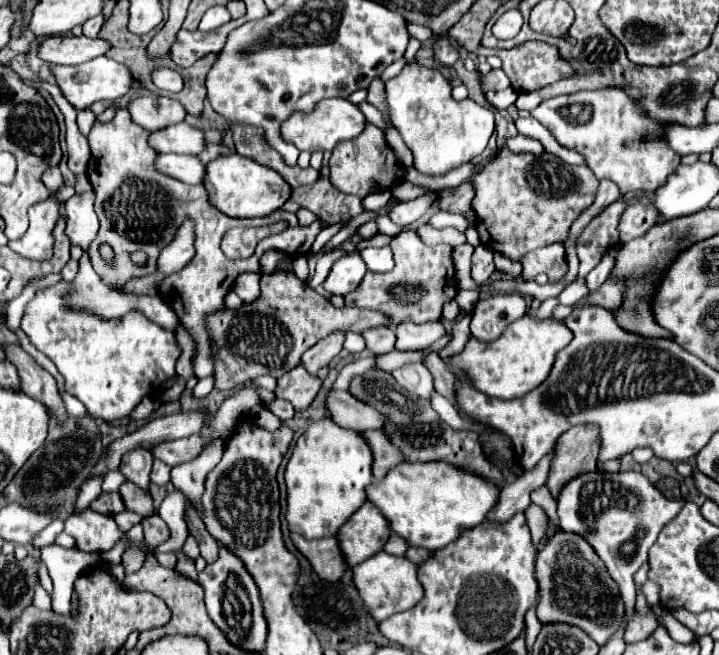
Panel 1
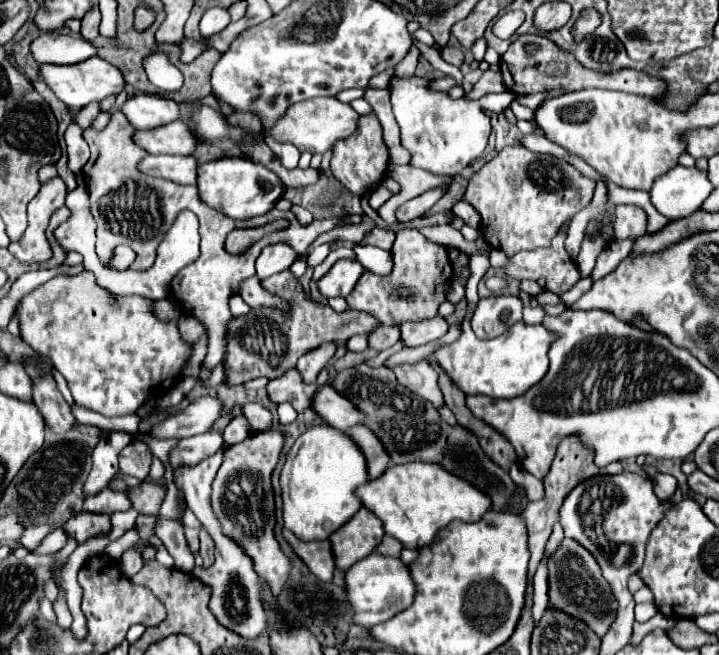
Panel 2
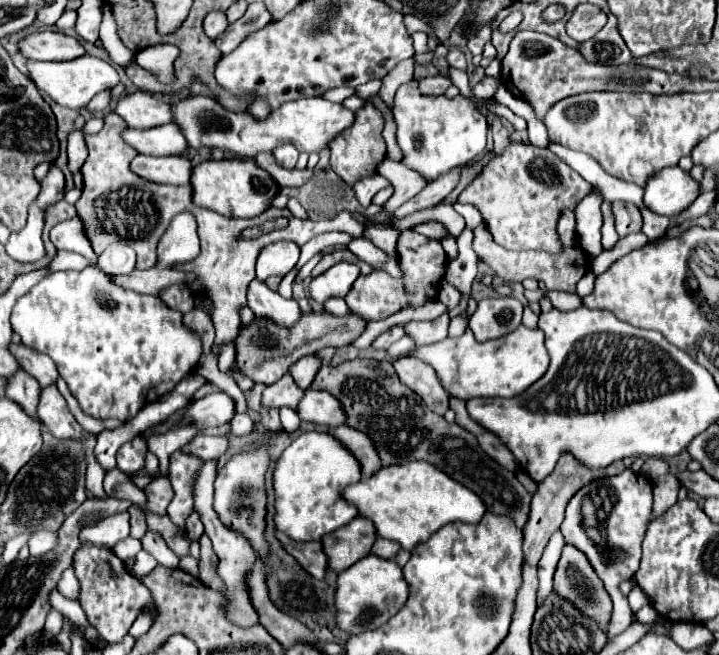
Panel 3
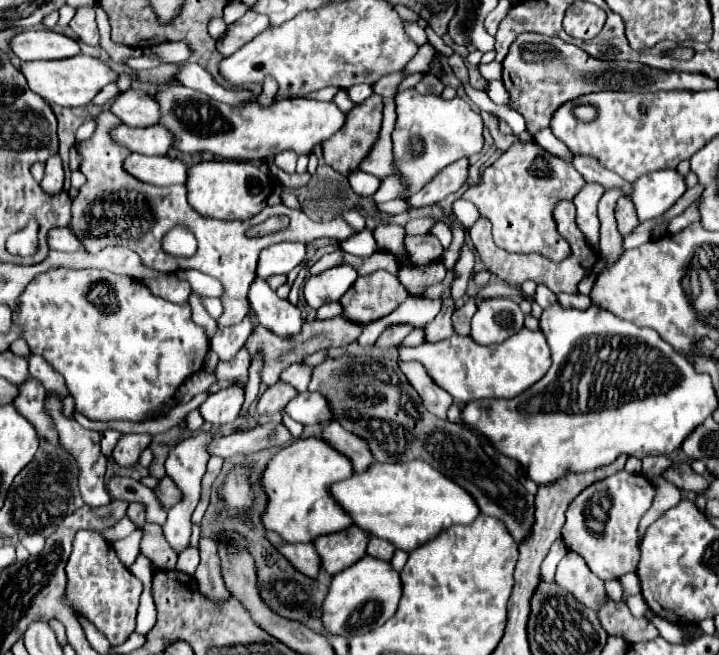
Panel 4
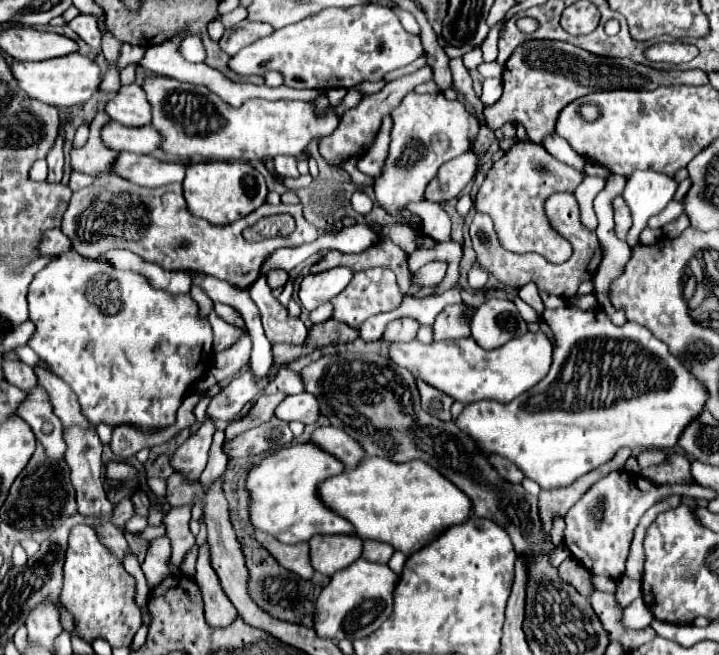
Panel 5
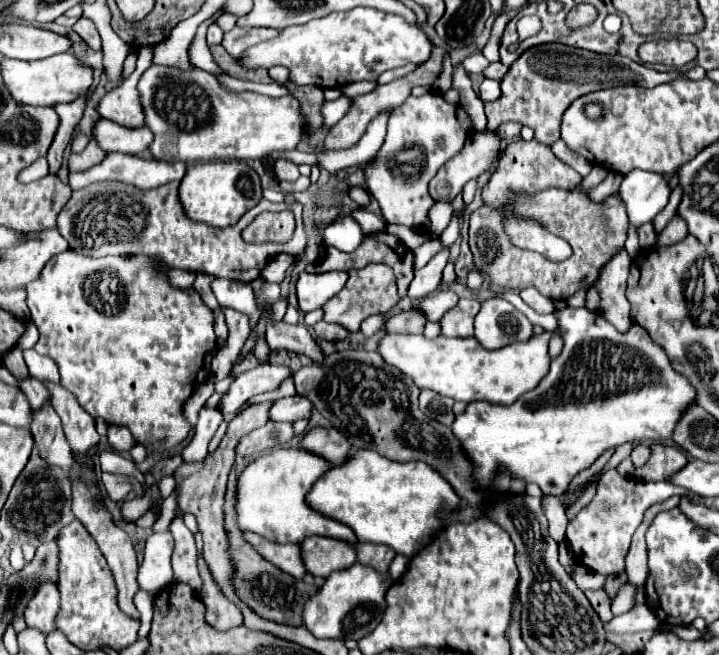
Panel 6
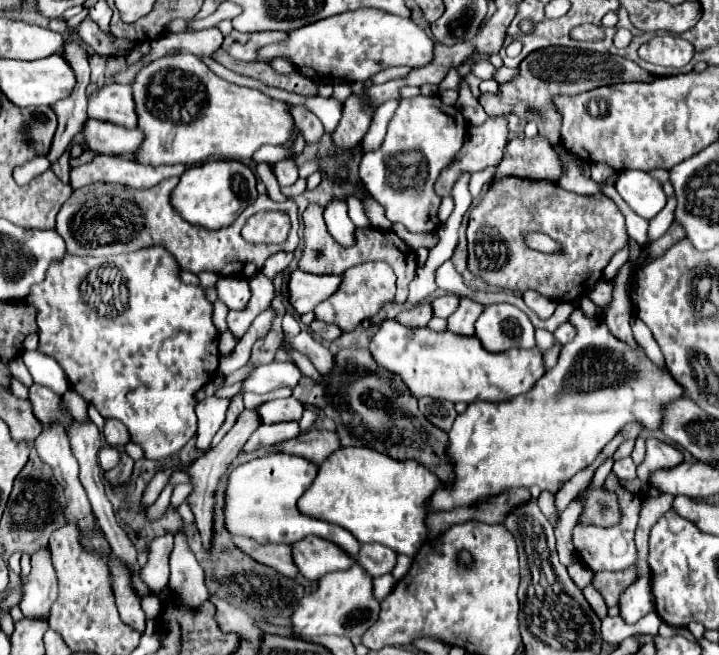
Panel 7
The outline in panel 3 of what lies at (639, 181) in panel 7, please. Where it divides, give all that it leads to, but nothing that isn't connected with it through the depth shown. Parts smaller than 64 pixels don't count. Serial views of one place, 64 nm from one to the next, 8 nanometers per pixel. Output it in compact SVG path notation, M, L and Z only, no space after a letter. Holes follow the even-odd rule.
M680 166L664 168L654 174L644 190L644 204L656 214L664 214L668 218L676 218L700 194L700 182L684 172Z

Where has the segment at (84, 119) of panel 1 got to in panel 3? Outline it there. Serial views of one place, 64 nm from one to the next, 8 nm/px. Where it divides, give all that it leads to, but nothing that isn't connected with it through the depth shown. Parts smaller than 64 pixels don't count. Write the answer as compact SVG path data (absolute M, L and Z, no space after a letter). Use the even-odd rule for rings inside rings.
M98 94L98 98L94 98L94 100L88 102L86 110L88 112L100 112L100 110L108 108L108 104L110 104L110 94Z

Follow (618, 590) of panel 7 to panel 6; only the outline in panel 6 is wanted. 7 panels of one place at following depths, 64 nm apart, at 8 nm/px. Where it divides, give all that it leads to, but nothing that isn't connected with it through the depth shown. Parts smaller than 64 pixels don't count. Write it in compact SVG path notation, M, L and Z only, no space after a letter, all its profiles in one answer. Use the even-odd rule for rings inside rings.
M618 574L618 576L608 576L606 578L606 592L608 592L608 596L610 598L614 598L616 596L616 592L618 592L618 588L624 584L628 580L628 576L626 574Z

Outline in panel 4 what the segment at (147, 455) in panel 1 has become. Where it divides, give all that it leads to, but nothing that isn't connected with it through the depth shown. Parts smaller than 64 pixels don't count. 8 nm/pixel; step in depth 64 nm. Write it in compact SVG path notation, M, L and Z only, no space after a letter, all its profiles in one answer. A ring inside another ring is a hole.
M126 434L114 448L112 458L116 460L118 466L130 468L138 464L138 458L144 448L150 445L150 434Z

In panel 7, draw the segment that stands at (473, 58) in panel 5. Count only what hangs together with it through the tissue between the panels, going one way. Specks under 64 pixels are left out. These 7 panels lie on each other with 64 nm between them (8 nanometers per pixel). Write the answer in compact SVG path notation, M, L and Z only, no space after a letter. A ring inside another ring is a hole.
M480 56L478 60L472 62L472 74L476 74L482 80L490 80L494 74L494 66L488 62L486 56Z

